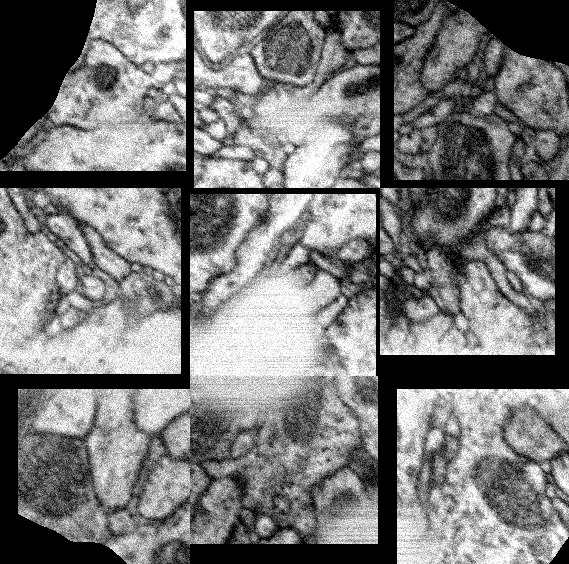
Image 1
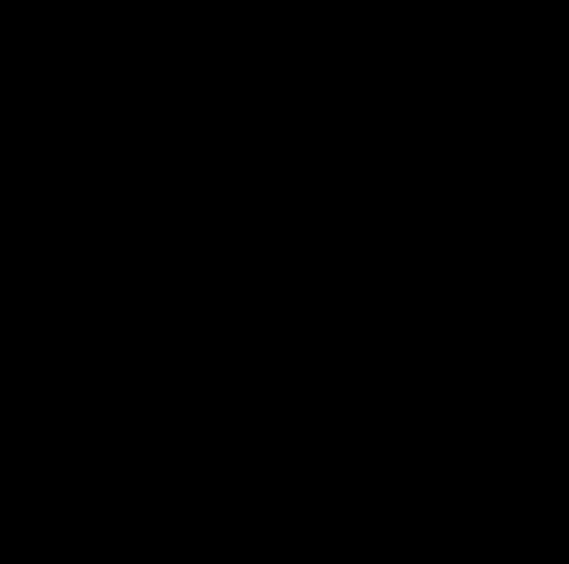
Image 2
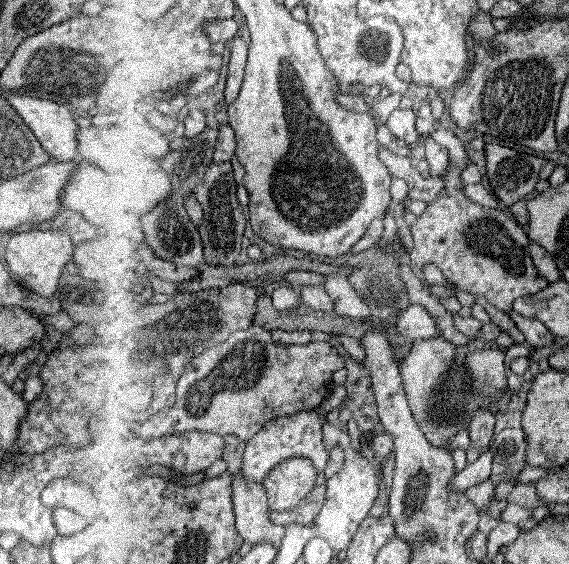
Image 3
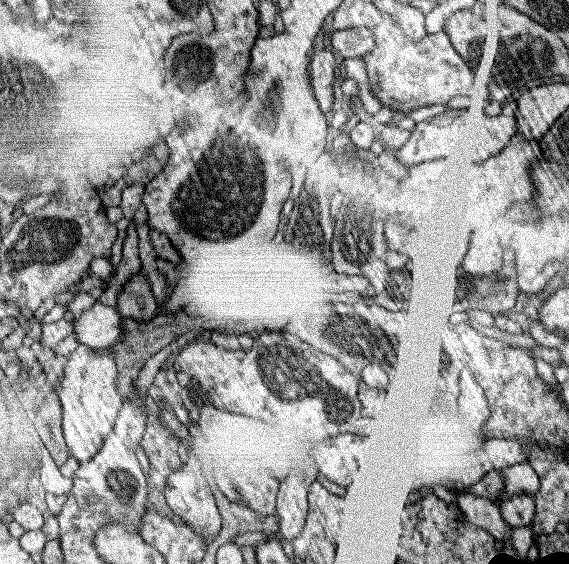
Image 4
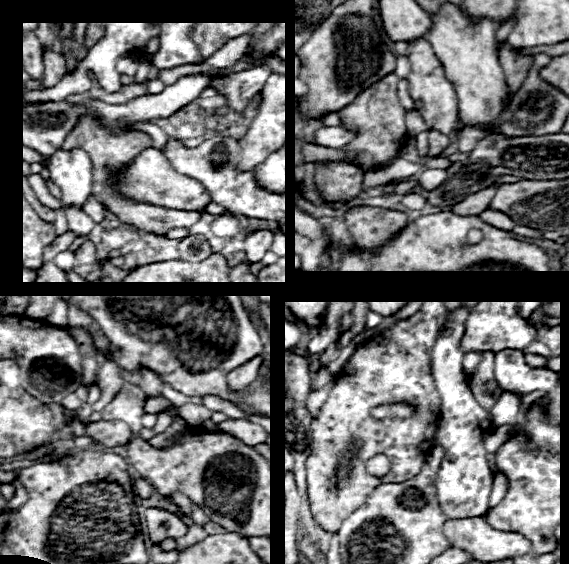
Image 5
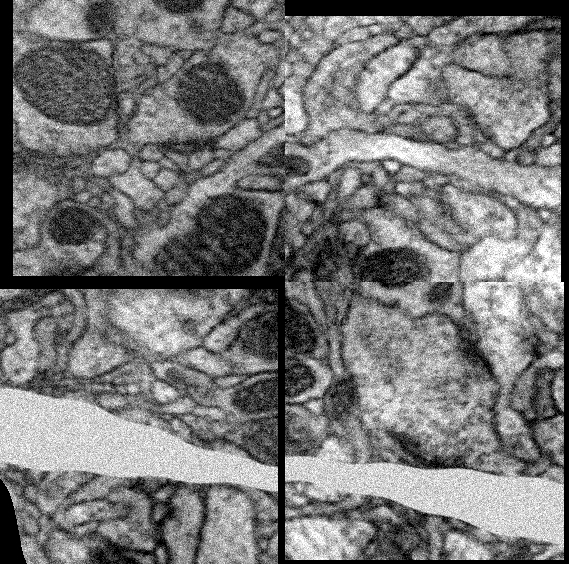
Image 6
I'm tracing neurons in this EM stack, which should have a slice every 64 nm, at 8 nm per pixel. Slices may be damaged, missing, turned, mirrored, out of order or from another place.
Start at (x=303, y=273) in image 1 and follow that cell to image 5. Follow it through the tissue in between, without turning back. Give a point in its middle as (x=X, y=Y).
(x=55, y=66)

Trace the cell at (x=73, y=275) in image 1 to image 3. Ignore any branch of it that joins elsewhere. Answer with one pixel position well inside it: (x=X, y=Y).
(x=208, y=81)

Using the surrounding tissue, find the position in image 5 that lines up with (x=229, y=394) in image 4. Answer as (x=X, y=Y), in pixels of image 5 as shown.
(x=142, y=37)

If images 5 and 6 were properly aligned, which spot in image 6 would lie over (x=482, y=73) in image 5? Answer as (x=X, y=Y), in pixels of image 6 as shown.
(x=237, y=516)

